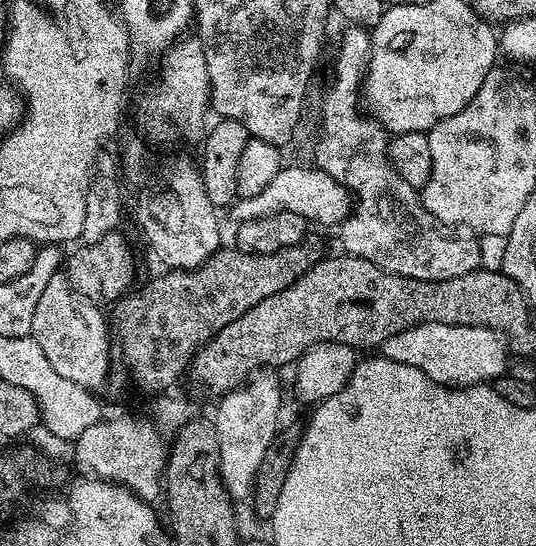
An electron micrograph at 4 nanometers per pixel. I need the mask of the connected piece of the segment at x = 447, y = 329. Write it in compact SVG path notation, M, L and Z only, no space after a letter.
M422 323L393 336L381 345L387 359L415 366L439 385L471 387L490 383L507 371L509 348L506 341L487 327L449 326L447 323Z

